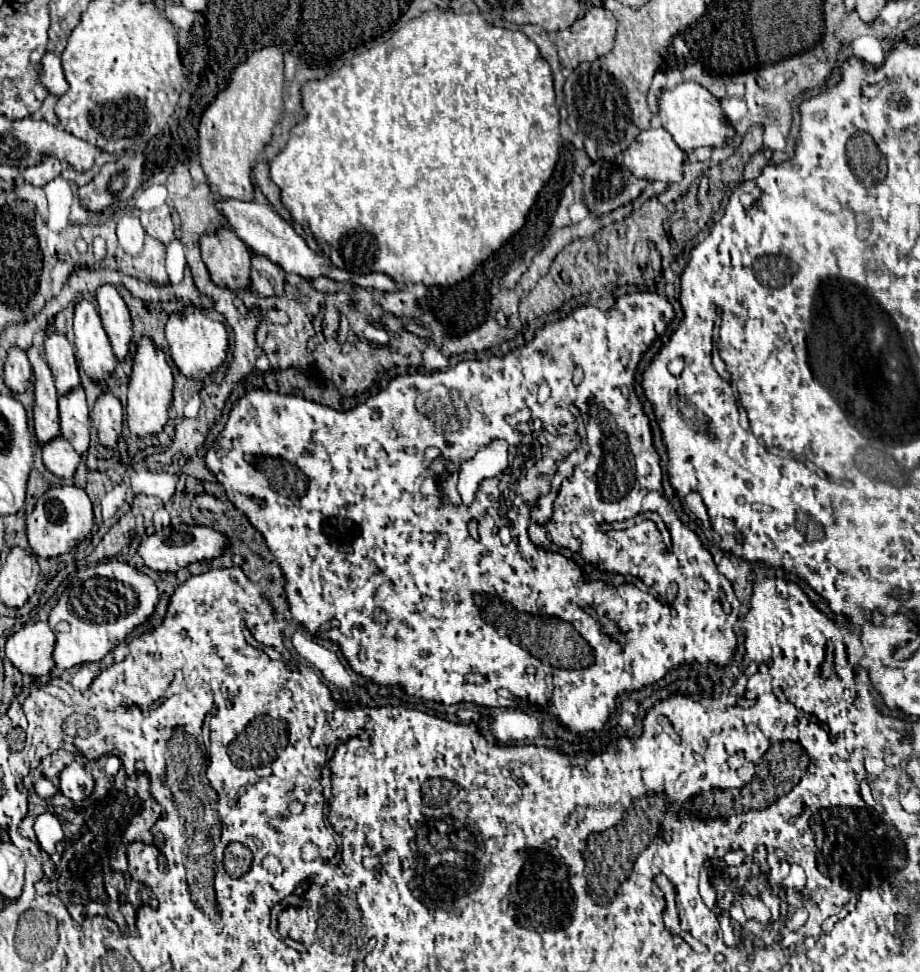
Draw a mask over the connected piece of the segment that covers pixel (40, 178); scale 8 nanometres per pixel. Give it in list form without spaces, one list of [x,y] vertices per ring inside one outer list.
[[[45,155],[41,163],[29,167],[23,171],[23,179],[31,185],[37,185],[37,187],[43,187],[47,185],[55,175],[59,175],[63,171],[61,167],[61,161],[55,157],[55,155]]]

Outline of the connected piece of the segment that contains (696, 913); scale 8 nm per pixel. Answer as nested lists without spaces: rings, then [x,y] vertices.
[[[691,905],[691,909],[677,909],[681,929],[689,931],[703,945],[713,945],[719,933],[719,921],[713,909],[707,905]]]

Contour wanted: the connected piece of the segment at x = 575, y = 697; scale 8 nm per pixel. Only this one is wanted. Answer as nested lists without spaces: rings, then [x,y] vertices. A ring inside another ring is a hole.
[[[637,291],[637,293],[627,293],[627,295],[623,295],[623,297],[619,297],[619,299],[617,299],[617,303],[615,303],[615,307],[613,307],[613,311],[609,311],[609,313],[603,313],[603,311],[601,311],[601,309],[597,309],[597,307],[595,307],[595,305],[579,305],[579,307],[573,307],[573,309],[571,309],[571,311],[569,311],[569,313],[567,313],[567,315],[565,315],[565,319],[559,319],[559,321],[553,321],[553,323],[545,323],[545,325],[543,325],[543,327],[541,327],[541,329],[537,329],[537,333],[535,333],[535,335],[533,335],[533,339],[531,339],[531,341],[529,341],[529,343],[527,343],[527,345],[523,345],[523,347],[517,347],[517,349],[511,349],[511,351],[509,351],[509,353],[507,353],[507,355],[503,355],[503,357],[489,357],[489,359],[485,359],[485,361],[461,361],[461,363],[457,363],[457,365],[455,365],[455,367],[451,367],[451,369],[447,369],[447,371],[439,371],[439,373],[433,373],[433,375],[421,375],[421,373],[415,373],[415,375],[397,375],[397,377],[395,377],[395,379],[391,379],[391,381],[389,381],[389,385],[387,385],[387,387],[385,387],[385,389],[381,389],[381,391],[379,391],[379,393],[377,393],[377,395],[373,395],[373,397],[369,397],[369,399],[367,399],[367,401],[365,401],[365,403],[361,403],[361,405],[357,405],[357,407],[353,407],[353,409],[349,409],[349,411],[337,411],[337,409],[333,409],[333,407],[327,407],[327,405],[321,405],[321,403],[315,403],[315,401],[307,401],[307,399],[305,399],[305,397],[297,397],[297,395],[279,395],[279,393],[273,393],[273,391],[267,391],[267,389],[249,389],[249,391],[245,391],[245,393],[243,393],[243,395],[241,395],[241,397],[239,397],[239,399],[237,399],[237,403],[235,403],[235,405],[233,405],[233,409],[231,409],[231,413],[229,413],[229,419],[227,419],[227,423],[225,423],[225,429],[223,429],[223,437],[227,437],[227,439],[229,439],[229,441],[231,441],[231,449],[229,449],[229,451],[227,451],[227,453],[225,453],[225,455],[221,455],[221,457],[219,457],[219,455],[217,455],[217,451],[215,451],[215,449],[213,449],[213,447],[209,447],[209,449],[207,449],[207,451],[205,451],[205,457],[203,457],[203,459],[205,459],[205,465],[207,465],[207,469],[209,469],[209,471],[211,471],[211,473],[213,473],[213,475],[215,475],[215,477],[217,477],[217,481],[219,481],[219,483],[221,483],[221,485],[223,485],[223,489],[225,489],[225,493],[227,493],[227,499],[229,499],[229,501],[231,501],[231,503],[233,503],[233,507],[235,507],[235,509],[237,509],[237,511],[241,511],[241,513],[243,513],[243,515],[245,515],[245,517],[247,517],[247,519],[249,519],[249,521],[251,521],[251,525],[253,525],[253,527],[255,527],[255,529],[257,529],[257,531],[259,531],[259,533],[261,533],[261,535],[263,535],[263,537],[265,537],[265,543],[267,543],[267,547],[269,547],[269,551],[271,551],[271,553],[273,553],[273,557],[277,557],[277,561],[279,561],[279,563],[281,563],[281,567],[285,567],[285,571],[283,571],[283,577],[285,577],[285,595],[287,595],[287,603],[289,603],[289,611],[291,611],[291,615],[293,615],[293,619],[295,619],[295,621],[297,621],[297,623],[299,623],[299,625],[301,625],[301,627],[305,627],[305,629],[307,629],[307,631],[309,631],[309,633],[311,633],[311,635],[315,635],[315,633],[317,633],[317,631],[319,631],[319,627],[321,627],[321,625],[323,625],[323,623],[327,623],[327,621],[331,621],[331,619],[337,619],[337,621],[339,621],[339,627],[337,627],[337,629],[331,629],[331,631],[327,631],[327,639],[329,639],[329,641],[333,641],[333,643],[337,643],[337,645],[339,645],[339,649],[341,649],[341,653],[343,653],[343,657],[345,657],[345,659],[347,659],[347,663],[349,663],[349,667],[351,667],[351,669],[353,669],[353,671],[355,671],[355,673],[359,673],[359,675],[363,675],[363,677],[365,677],[365,679],[367,679],[367,681],[371,681],[371,683],[375,683],[375,685],[381,685],[381,687],[401,687],[401,689],[403,689],[403,691],[405,691],[405,693],[407,693],[407,695],[411,695],[411,697],[413,697],[413,695],[415,695],[415,697],[417,697],[417,699],[427,699],[427,701],[437,701],[437,703],[443,703],[443,705],[455,705],[455,703],[465,703],[465,701],[467,701],[467,703],[475,703],[475,705],[481,705],[481,707],[508,707],[508,702],[509,702],[509,701],[529,701],[529,703],[531,703],[531,705],[535,705],[535,707],[537,707],[537,709],[541,709],[541,711],[545,711],[545,713],[549,713],[549,715],[553,715],[553,719],[555,719],[555,721],[559,721],[559,723],[561,723],[561,725],[563,725],[563,727],[565,727],[565,729],[567,729],[567,731],[571,731],[571,733],[575,733],[575,735],[581,735],[581,733],[587,733],[587,731],[601,731],[601,729],[603,729],[603,727],[605,727],[605,723],[607,723],[607,721],[609,721],[609,719],[611,719],[611,715],[613,715],[613,713],[615,713],[615,707],[617,707],[617,699],[619,699],[619,695],[621,695],[621,693],[625,693],[625,691],[639,691],[639,689],[643,689],[643,687],[647,687],[647,685],[651,685],[651,684],[653,684],[653,683],[655,683],[655,681],[659,681],[659,679],[663,679],[663,677],[665,677],[665,675],[667,675],[667,673],[669,673],[669,671],[671,671],[671,669],[675,669],[675,667],[679,667],[679,665],[715,665],[715,667],[731,667],[731,661],[733,661],[733,655],[735,655],[735,651],[737,651],[737,645],[739,645],[739,641],[737,641],[737,633],[735,633],[735,623],[737,623],[737,617],[739,617],[739,609],[741,609],[741,603],[739,603],[739,599],[737,599],[737,597],[735,597],[735,593],[733,593],[733,586],[732,586],[732,583],[731,583],[731,582],[730,582],[730,581],[729,581],[729,580],[728,580],[728,579],[726,579],[726,577],[725,577],[725,576],[723,576],[723,575],[721,575],[721,573],[719,573],[719,571],[717,571],[717,565],[716,565],[716,564],[715,564],[715,563],[713,563],[713,557],[711,557],[711,553],[709,553],[709,551],[707,551],[707,549],[705,549],[705,547],[703,547],[703,543],[701,543],[701,539],[699,539],[699,537],[697,537],[697,535],[695,535],[695,533],[693,533],[693,531],[689,531],[689,529],[683,529],[683,527],[685,527],[685,525],[681,525],[681,521],[679,521],[679,519],[677,519],[677,517],[675,517],[675,513],[671,513],[671,507],[669,507],[669,505],[667,505],[667,503],[665,503],[665,505],[663,505],[663,507],[661,507],[661,501],[663,501],[663,485],[661,485],[661,477],[663,477],[663,475],[661,475],[661,467],[659,467],[659,455],[657,455],[657,453],[655,453],[655,449],[653,449],[653,441],[651,441],[651,427],[649,427],[649,419],[647,419],[647,417],[645,417],[645,413],[643,413],[643,411],[641,411],[641,403],[639,403],[639,399],[637,399],[637,395],[635,395],[635,391],[633,391],[633,379],[635,379],[635,367],[637,367],[637,361],[639,361],[639,359],[641,359],[641,355],[643,355],[643,351],[645,351],[645,349],[647,349],[647,347],[649,347],[649,345],[651,345],[651,343],[653,343],[653,339],[655,339],[655,337],[659,337],[659,335],[663,335],[663,333],[665,333],[665,329],[667,329],[667,325],[669,325],[669,323],[671,323],[671,319],[673,319],[673,317],[675,317],[675,313],[673,313],[673,307],[671,307],[671,303],[669,303],[669,301],[667,301],[667,297],[663,297],[663,295],[657,295],[657,293],[649,293],[649,291]],[[543,381],[545,381],[545,383],[547,383],[547,385],[549,385],[549,387],[551,387],[551,391],[553,391],[553,395],[555,395],[555,397],[561,397],[561,395],[565,395],[565,393],[567,393],[567,391],[569,391],[569,397],[567,397],[567,399],[569,399],[569,403],[571,403],[571,405],[575,405],[575,407],[577,407],[577,409],[579,409],[579,412],[578,412],[578,411],[577,411],[577,410],[576,410],[576,409],[575,409],[575,407],[574,407],[574,406],[571,406],[571,407],[570,407],[570,411],[571,411],[571,412],[572,412],[572,413],[573,413],[573,414],[574,414],[574,415],[575,415],[575,416],[576,416],[576,417],[577,417],[577,420],[578,420],[578,432],[579,432],[579,435],[580,435],[580,436],[581,436],[581,427],[579,427],[579,425],[583,425],[583,427],[584,427],[584,423],[583,423],[583,421],[585,421],[585,429],[587,429],[587,443],[589,443],[589,446],[588,446],[588,444],[587,444],[587,447],[585,447],[585,443],[581,443],[581,445],[580,445],[580,447],[579,447],[579,448],[578,448],[578,450],[574,450],[574,451],[572,451],[572,452],[571,452],[571,453],[570,453],[570,454],[569,454],[569,455],[573,455],[573,457],[577,457],[577,461],[575,461],[575,465],[573,465],[573,469],[571,469],[571,467],[569,467],[569,475],[567,475],[567,479],[565,479],[565,481],[563,481],[563,480],[564,480],[564,479],[561,479],[561,481],[555,481],[555,483],[553,483],[553,487],[555,487],[555,498],[556,498],[556,497],[557,497],[557,499],[555,499],[555,503],[553,503],[553,515],[551,515],[551,519],[549,519],[549,523],[547,523],[547,533],[549,533],[549,539],[551,539],[551,541],[553,541],[553,543],[555,543],[555,545],[557,545],[557,547],[559,547],[559,549],[567,549],[567,550],[562,550],[562,554],[563,554],[563,555],[565,555],[565,556],[567,556],[567,557],[572,557],[572,556],[574,556],[574,555],[575,555],[575,554],[574,554],[574,553],[577,553],[577,558],[576,558],[576,560],[577,560],[577,563],[578,563],[578,564],[579,564],[579,566],[580,566],[580,567],[581,567],[581,568],[582,568],[582,569],[583,569],[583,571],[584,571],[584,569],[585,569],[585,566],[584,566],[584,564],[586,564],[586,563],[589,563],[589,565],[593,565],[593,567],[595,567],[595,569],[599,569],[599,571],[609,571],[609,573],[617,573],[617,576],[616,576],[616,577],[617,577],[617,578],[616,578],[616,579],[614,579],[614,586],[615,586],[615,587],[618,587],[618,586],[619,586],[619,585],[621,585],[621,584],[622,584],[622,583],[624,583],[624,582],[629,582],[629,581],[630,581],[630,582],[632,582],[632,583],[633,583],[633,584],[634,584],[634,585],[621,585],[621,587],[619,587],[619,589],[615,589],[615,587],[611,587],[611,585],[607,585],[607,583],[603,583],[603,581],[589,581],[589,583],[583,583],[583,581],[581,581],[581,571],[579,571],[579,569],[577,569],[577,565],[575,565],[575,563],[573,563],[573,561],[569,561],[569,559],[567,559],[567,557],[563,557],[563,555],[559,555],[559,553],[553,553],[553,551],[541,551],[541,549],[537,549],[537,547],[535,547],[535,545],[533,545],[533,543],[531,543],[531,541],[529,541],[529,535],[525,535],[525,533],[515,533],[515,531],[513,531],[513,539],[511,539],[511,543],[509,543],[509,545],[503,545],[503,543],[501,543],[501,539],[499,539],[499,535],[497,535],[497,531],[495,531],[495,529],[493,529],[493,517],[491,517],[491,515],[485,515],[485,513],[483,513],[483,515],[481,515],[481,519],[477,519],[477,517],[475,517],[475,515],[469,515],[469,507],[465,507],[465,505],[459,505],[459,507],[457,507],[457,505],[447,505],[447,507],[437,507],[437,505],[441,505],[441,503],[439,503],[439,497],[435,497],[435,495],[431,495],[431,497],[425,497],[425,495],[423,495],[423,493],[421,493],[421,485],[423,485],[423,479],[425,479],[425,467],[423,467],[423,455],[425,455],[425,449],[427,449],[427,447],[437,447],[437,449],[439,449],[439,451],[441,451],[441,453],[445,453],[445,457],[449,457],[449,459],[451,459],[451,461],[453,461],[453,463],[455,463],[455,465],[457,465],[457,453],[463,453],[463,455],[465,455],[465,453],[469,453],[469,459],[471,459],[471,457],[473,457],[473,455],[475,455],[475,451],[477,451],[477,449],[479,449],[479,447],[483,447],[483,445],[487,445],[487,443],[489,443],[489,441],[491,441],[491,439],[499,439],[499,437],[505,437],[505,427],[507,427],[507,425],[505,425],[505,423],[507,423],[507,417],[513,417],[513,415],[515,415],[515,413],[517,413],[517,411],[521,411],[521,409],[523,409],[523,397],[521,397],[521,395],[527,395],[527,393],[529,393],[529,389],[535,389],[535,387],[539,387],[539,385],[543,385]],[[441,385],[443,385],[443,387],[445,387],[445,389],[447,389],[447,391],[455,391],[455,393],[457,393],[457,395],[459,395],[459,397],[457,397],[457,399],[459,399],[459,401],[461,401],[461,403],[465,403],[465,409],[463,409],[463,405],[459,405],[459,407],[453,407],[453,405],[451,405],[451,407],[449,407],[449,405],[443,405],[443,407],[441,407],[441,409],[435,409],[435,411],[433,411],[433,415],[431,415],[431,419],[429,419],[429,417],[427,417],[427,415],[425,415],[425,413],[423,413],[423,411],[419,411],[419,409],[417,409],[417,399],[419,399],[419,395],[423,395],[423,393],[429,393],[429,391],[433,391],[433,389],[435,389],[435,387],[441,387]],[[659,507],[661,507],[661,517],[663,517],[663,519],[665,519],[665,523],[669,523],[669,527],[671,527],[671,529],[667,529],[667,531],[669,531],[669,535],[671,535],[671,553],[665,553],[665,545],[663,545],[663,543],[659,543],[659,541],[655,541],[655,539],[657,539],[657,537],[659,537],[659,535],[661,535],[661,533],[659,533],[659,529],[657,529],[657,525],[655,525],[655,523],[653,523],[653,521],[651,521],[651,519],[649,519],[649,515],[651,515],[651,513],[657,513],[657,509],[659,509]],[[671,583],[675,583],[675,585],[677,585],[677,587],[679,587],[679,589],[677,589],[677,599],[676,599],[676,604],[673,604],[673,607],[674,607],[674,608],[675,608],[675,609],[676,609],[676,610],[677,610],[677,613],[673,613],[673,609],[669,609],[669,607],[667,607],[667,605],[663,605],[663,603],[661,603],[661,601],[659,601],[659,603],[657,603],[657,599],[658,599],[658,598],[659,598],[659,596],[658,596],[658,595],[657,595],[657,596],[656,596],[656,592],[655,592],[655,591],[657,591],[657,593],[659,593],[659,595],[661,595],[661,597],[665,597],[665,593],[667,593],[667,589],[669,589],[669,585],[671,585]],[[483,593],[485,593],[485,595],[487,595],[487,597],[491,597],[491,599],[499,599],[499,601],[503,601],[503,603],[509,603],[509,605],[511,605],[511,607],[513,607],[513,609],[517,609],[517,611],[515,611],[515,619],[513,619],[513,615],[509,615],[509,613],[507,613],[507,617],[503,617],[503,621],[501,621],[501,619],[499,619],[499,621],[493,621],[493,623],[497,623],[497,625],[499,625],[499,627],[501,627],[501,631],[503,631],[503,633],[507,633],[507,635],[501,635],[501,633],[499,633],[499,629],[497,629],[497,627],[495,627],[495,625],[493,625],[493,623],[489,623],[489,621],[485,621],[485,619],[483,619],[483,617],[481,617],[481,609],[479,609],[479,607],[477,607],[477,603],[475,603],[475,597],[481,597],[481,595],[483,595]],[[587,605],[593,605],[593,607],[595,607],[595,609],[597,609],[597,611],[599,611],[599,613],[601,613],[601,615],[607,615],[607,617],[609,617],[609,619],[613,619],[613,621],[617,621],[617,625],[619,625],[619,629],[621,629],[621,631],[623,631],[623,633],[625,633],[625,637],[624,637],[624,635],[623,635],[623,634],[622,634],[622,633],[621,633],[621,632],[620,632],[620,631],[619,631],[619,630],[618,630],[618,628],[617,628],[617,625],[616,625],[616,624],[615,624],[615,622],[613,622],[613,621],[610,621],[610,620],[609,620],[609,619],[607,619],[607,618],[606,618],[606,617],[599,617],[599,616],[598,616],[598,614],[597,614],[597,612],[596,612],[596,610],[595,610],[595,609],[594,609],[594,608],[593,608],[593,607],[588,607],[588,613],[589,613],[589,614],[587,614],[587,611],[584,611],[584,610],[586,610],[586,609],[587,609]],[[561,620],[564,620],[564,621],[567,621],[567,622],[569,622],[569,623],[571,623],[571,624],[572,624],[572,625],[573,625],[573,627],[574,627],[574,628],[575,628],[575,629],[576,629],[576,630],[577,630],[577,631],[573,631],[573,627],[571,627],[571,629],[569,629],[569,631],[567,631],[567,633],[563,633],[563,621],[561,621]],[[467,673],[477,673],[477,675],[481,675],[481,677],[485,677],[485,683],[469,683],[469,681],[467,681]]]

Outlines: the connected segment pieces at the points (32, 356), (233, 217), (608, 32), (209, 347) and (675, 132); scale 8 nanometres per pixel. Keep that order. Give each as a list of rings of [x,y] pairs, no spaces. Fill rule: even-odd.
[[[37,347],[27,349],[27,357],[33,367],[35,385],[35,435],[39,443],[47,443],[57,437],[59,431],[59,411],[57,411],[57,389],[51,369]]]
[[[217,199],[215,207],[219,209],[219,213],[225,217],[229,229],[255,253],[265,255],[267,259],[271,259],[273,263],[277,263],[285,273],[293,273],[293,275],[301,275],[305,279],[317,279],[317,277],[329,277],[333,281],[341,281],[341,283],[353,283],[365,289],[377,289],[379,293],[395,293],[399,287],[397,283],[385,275],[385,273],[371,273],[371,275],[353,275],[347,271],[341,271],[337,267],[333,267],[331,263],[323,261],[307,243],[305,239],[293,229],[293,225],[289,225],[283,217],[279,217],[269,205],[259,205],[255,201],[239,201],[239,199]]]
[[[593,7],[585,13],[585,17],[577,19],[571,27],[565,31],[559,31],[555,35],[557,53],[561,59],[561,65],[565,69],[575,69],[583,61],[595,61],[601,55],[609,53],[613,49],[613,37],[615,37],[615,19],[605,7]]]
[[[199,309],[171,313],[167,319],[167,325],[165,325],[165,335],[167,335],[169,349],[171,349],[171,357],[185,377],[205,379],[225,359],[225,353],[227,353],[227,329],[225,329],[225,325],[219,321],[213,321],[211,317],[205,317]]]
[[[683,81],[675,89],[663,89],[657,101],[659,101],[659,119],[663,129],[671,133],[677,147],[681,147],[685,153],[703,145],[721,147],[733,135],[731,125],[721,119],[719,101],[699,83]]]

